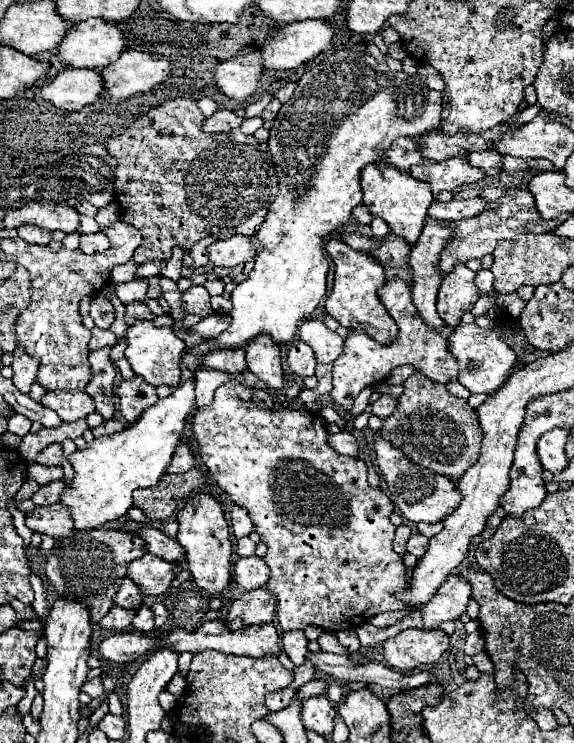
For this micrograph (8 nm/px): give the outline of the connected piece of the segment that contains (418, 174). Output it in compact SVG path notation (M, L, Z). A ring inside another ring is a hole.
M450 158L450 160L426 160L424 164L412 166L408 174L416 180L428 182L432 186L434 196L438 196L442 190L456 190L462 184L480 182L484 178L484 172L480 168L474 168L468 164L468 158Z

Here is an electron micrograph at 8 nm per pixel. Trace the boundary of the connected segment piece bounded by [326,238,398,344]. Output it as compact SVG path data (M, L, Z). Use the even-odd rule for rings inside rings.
M332 238L326 244L326 250L332 256L332 262L334 262L334 268L336 268L334 288L332 288L332 292L326 300L326 312L332 318L336 318L348 330L360 330L380 344L394 342L396 336L398 336L398 326L390 318L386 308L382 306L382 302L378 300L378 290L386 282L384 268L374 258L370 258L368 254L352 250L348 244L344 244L338 238Z

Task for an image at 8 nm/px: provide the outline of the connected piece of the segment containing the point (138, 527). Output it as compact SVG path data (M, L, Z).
M126 520L124 526L126 526L128 532L140 536L148 544L148 548L150 548L152 554L156 554L156 556L160 556L160 558L164 558L164 560L168 560L172 564L184 560L184 550L180 548L180 544L174 538L164 536L158 528L142 526L142 524L134 522L134 520Z

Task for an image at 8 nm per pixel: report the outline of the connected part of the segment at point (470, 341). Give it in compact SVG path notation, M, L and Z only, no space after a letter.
M460 322L448 340L448 348L458 360L458 382L472 394L496 392L510 378L516 364L516 354L512 348L494 330L484 330L476 324Z

